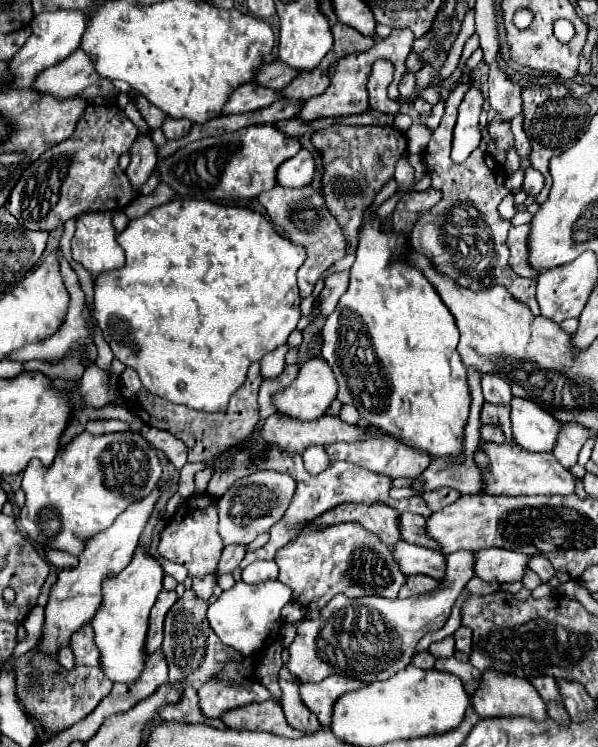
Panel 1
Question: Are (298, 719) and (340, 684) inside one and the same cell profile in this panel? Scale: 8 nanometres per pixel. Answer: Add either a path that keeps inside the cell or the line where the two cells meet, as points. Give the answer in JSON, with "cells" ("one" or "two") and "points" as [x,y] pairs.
{"cells":"two","points":[[300,683],[299,695],[301,701],[311,713],[314,713],[314,716],[317,716],[322,728]]}

